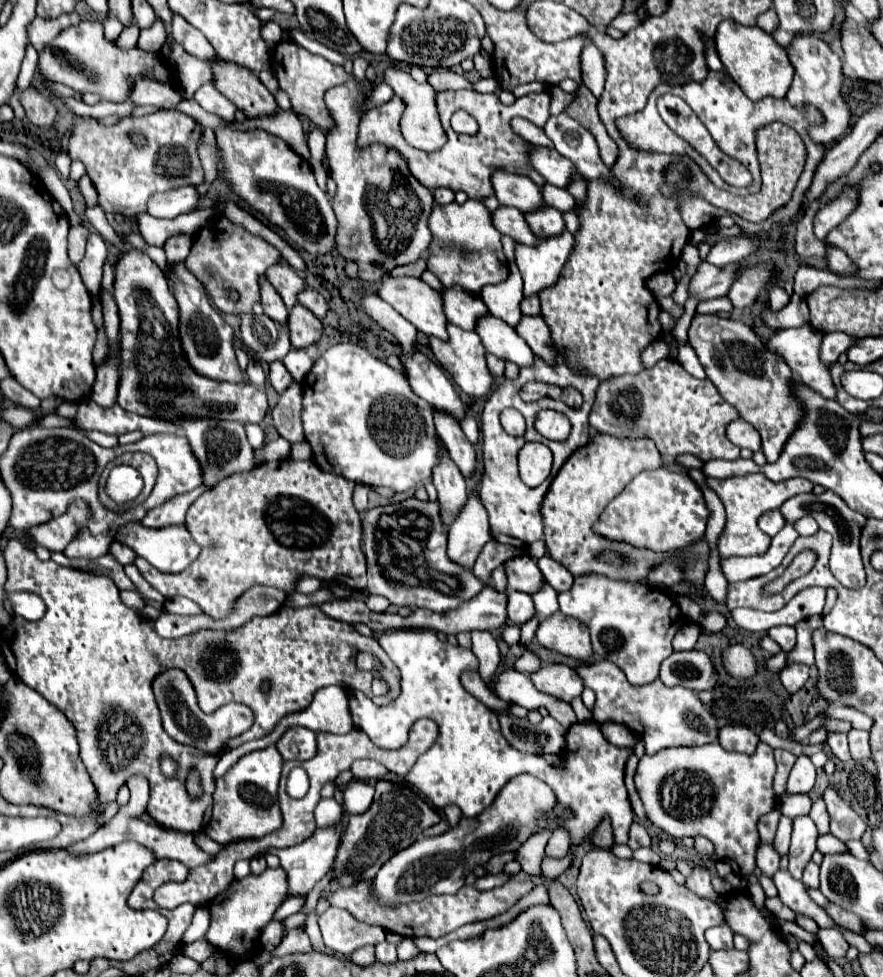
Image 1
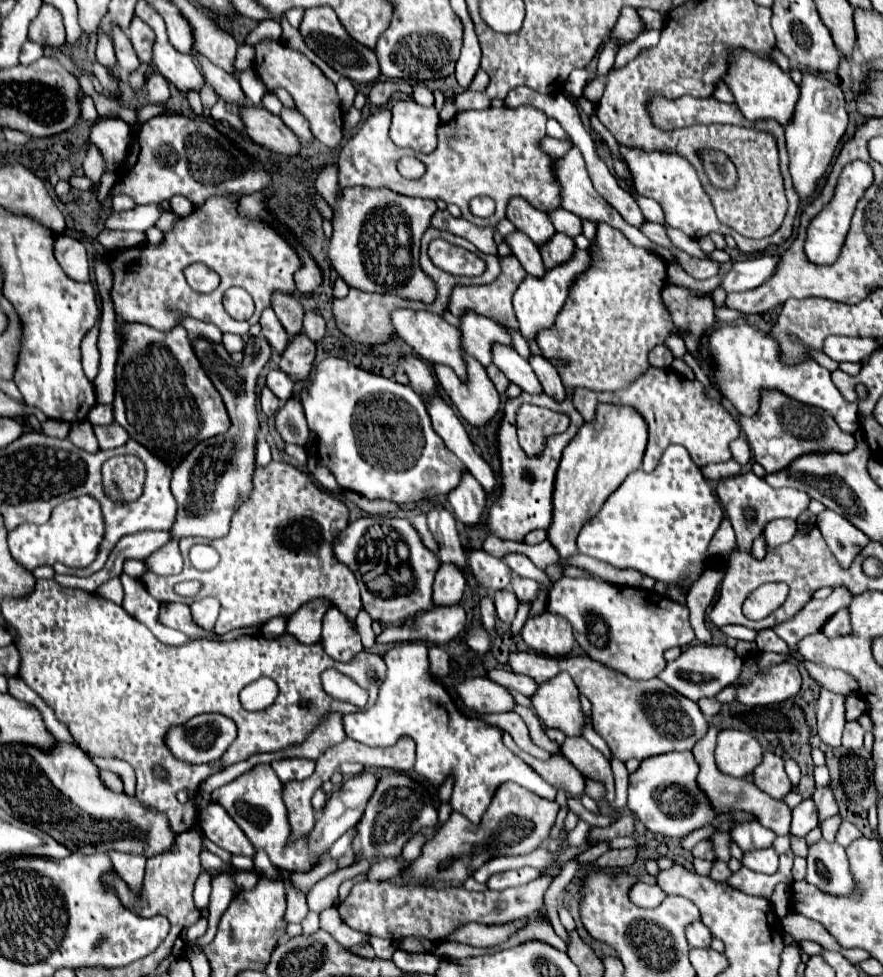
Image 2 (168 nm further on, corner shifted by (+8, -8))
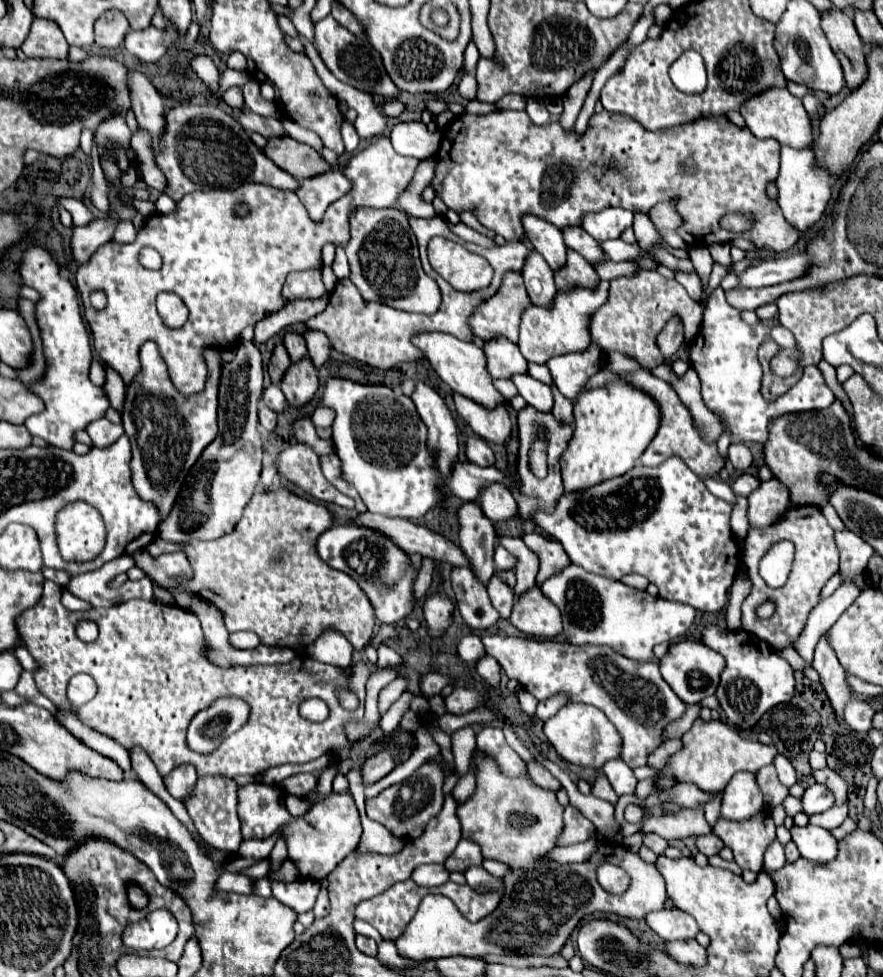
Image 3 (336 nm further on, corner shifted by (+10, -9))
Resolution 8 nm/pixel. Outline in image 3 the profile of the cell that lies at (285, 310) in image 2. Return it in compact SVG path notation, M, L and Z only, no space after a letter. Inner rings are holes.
M285 330L285 336L283 336L283 344L291 356L291 360L299 360L307 354L307 348L305 348L305 340L301 334L297 332L291 332L291 330Z

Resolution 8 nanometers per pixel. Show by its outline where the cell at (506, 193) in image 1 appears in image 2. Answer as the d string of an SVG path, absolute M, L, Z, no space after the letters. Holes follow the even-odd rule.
M513 197L509 201L507 207L507 219L525 235L531 237L531 241L537 247L543 247L547 241L551 241L551 237L555 235L555 227L551 225L549 215L539 213L537 209L533 209L533 205L529 205L525 199L521 197Z

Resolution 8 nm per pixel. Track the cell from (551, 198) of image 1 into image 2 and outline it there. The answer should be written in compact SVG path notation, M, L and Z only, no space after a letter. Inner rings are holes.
M555 209L555 213L551 213L549 217L551 217L551 223L555 225L555 229L559 233L565 233L567 237L577 237L583 233L579 217L575 217L573 213L567 213L565 209Z

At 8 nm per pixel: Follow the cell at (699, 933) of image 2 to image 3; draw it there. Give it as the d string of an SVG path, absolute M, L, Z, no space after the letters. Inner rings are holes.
M659 910L645 916L649 928L659 934L659 938L673 942L677 938L695 938L699 926L693 916L685 914L683 910Z

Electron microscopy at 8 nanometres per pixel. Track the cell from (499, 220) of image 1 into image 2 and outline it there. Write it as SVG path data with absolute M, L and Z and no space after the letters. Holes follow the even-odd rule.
M515 231L515 233L511 233L509 237L505 237L505 241L509 243L511 253L515 253L515 257L519 259L519 263L523 265L523 269L525 269L529 275L539 277L539 279L545 275L545 265L543 265L539 247L533 245L533 241L531 241L525 233Z

